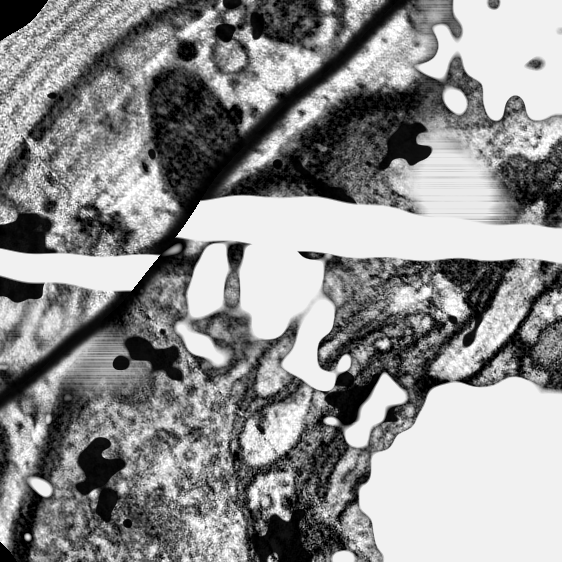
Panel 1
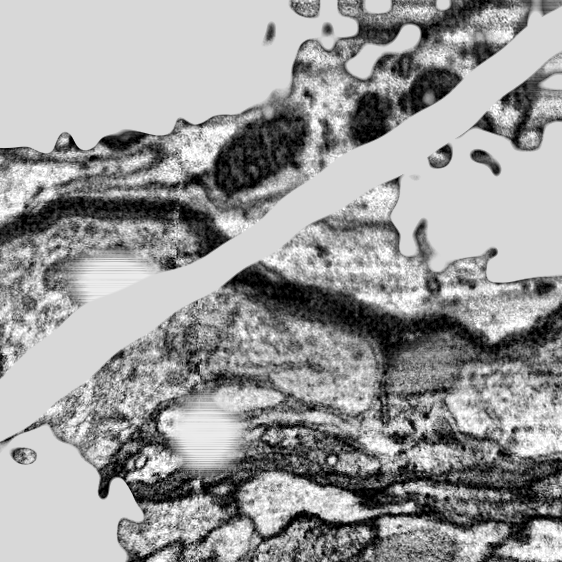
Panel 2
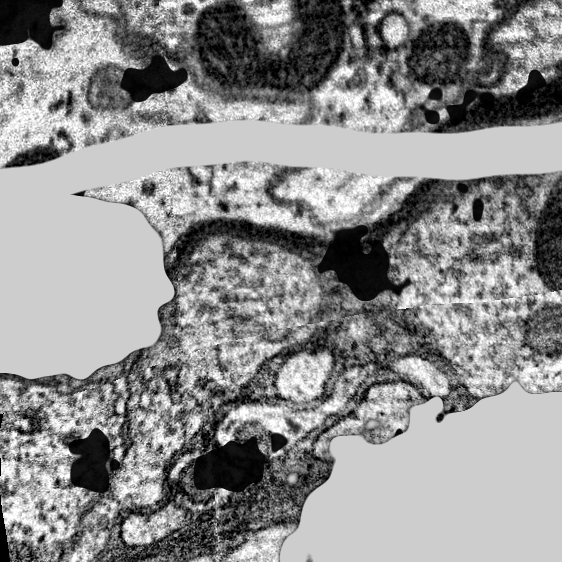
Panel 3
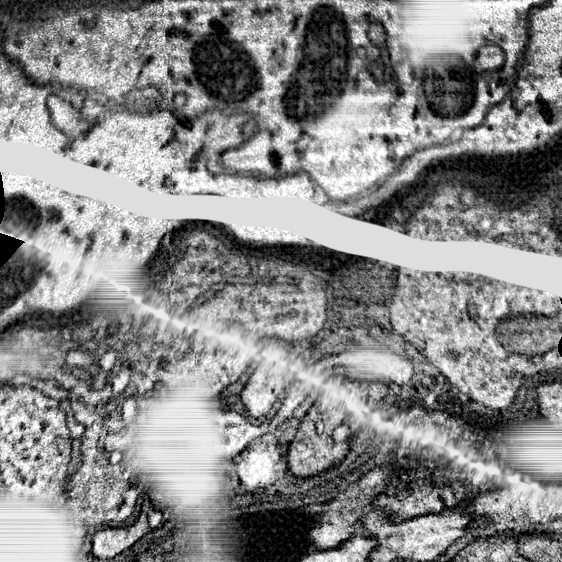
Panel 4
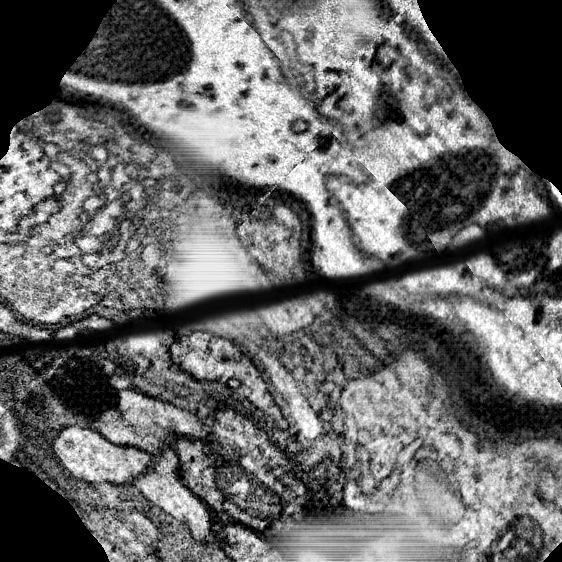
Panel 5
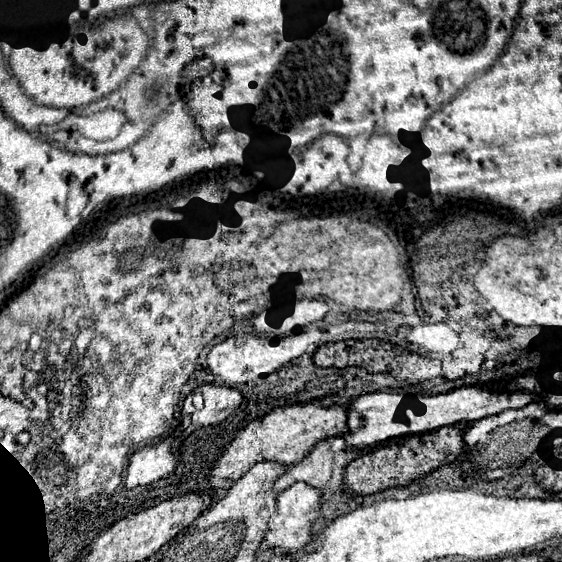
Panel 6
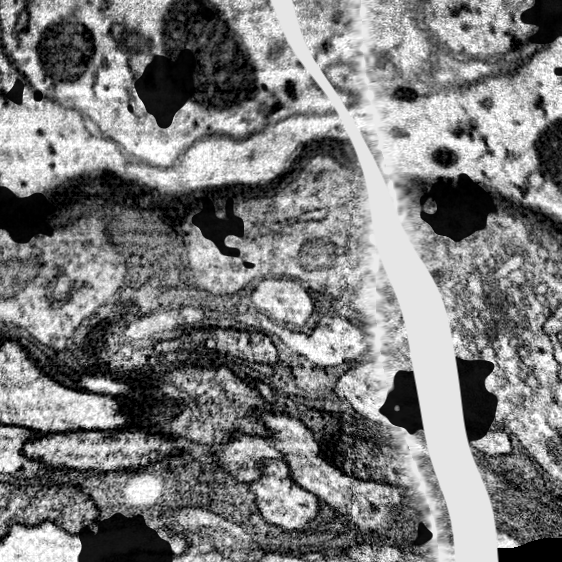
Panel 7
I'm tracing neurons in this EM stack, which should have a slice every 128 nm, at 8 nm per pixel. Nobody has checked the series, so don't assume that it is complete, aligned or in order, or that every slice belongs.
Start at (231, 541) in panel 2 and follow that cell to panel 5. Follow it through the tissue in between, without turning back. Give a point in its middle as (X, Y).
(161, 485)

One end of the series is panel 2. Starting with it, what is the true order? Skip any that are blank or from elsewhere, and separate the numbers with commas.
2, 6, 1, 7, 5, 4, 3

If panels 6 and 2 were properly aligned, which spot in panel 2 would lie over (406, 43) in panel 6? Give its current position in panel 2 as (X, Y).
(388, 110)

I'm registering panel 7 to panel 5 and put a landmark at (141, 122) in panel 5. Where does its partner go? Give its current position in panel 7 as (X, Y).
(516, 211)

